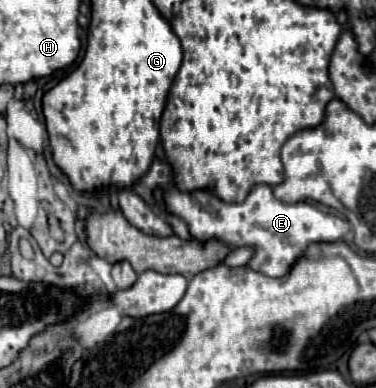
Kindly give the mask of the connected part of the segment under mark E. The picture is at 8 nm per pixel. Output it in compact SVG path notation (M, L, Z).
M153 161L147 175L133 187L133 191L143 197L149 205L155 205L153 201L153 189L163 187L165 189L165 203L167 211L179 215L187 225L189 233L201 241L205 239L221 239L229 247L243 247L251 245L255 247L255 255L249 261L249 267L255 271L261 271L269 277L283 277L291 265L303 255L309 243L315 241L341 241L343 235L351 229L347 219L341 219L331 213L323 213L311 203L283 203L273 195L273 189L269 185L255 185L243 203L225 203L211 195L209 191L191 191L183 193L173 185L173 171L167 163Z

